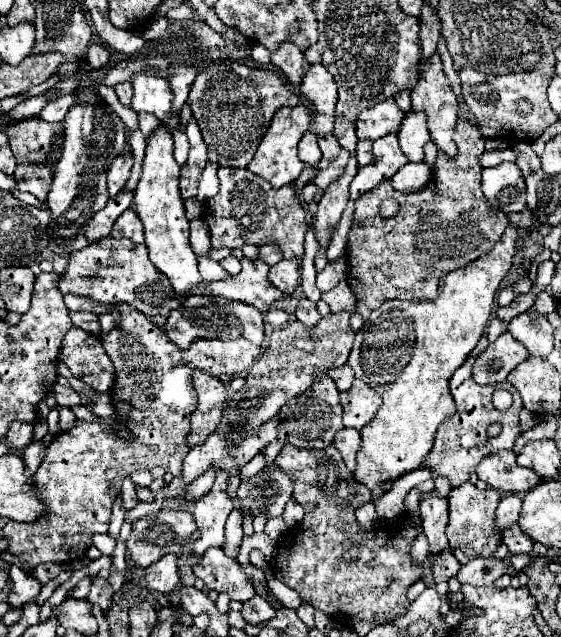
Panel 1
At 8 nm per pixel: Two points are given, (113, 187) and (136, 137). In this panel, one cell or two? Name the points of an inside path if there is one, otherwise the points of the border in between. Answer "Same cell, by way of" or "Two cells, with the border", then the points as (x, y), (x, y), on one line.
Two cells, with the border (122, 191), (122, 189), (125, 187), (125, 184), (127, 183), (127, 180), (129, 179), (131, 168), (133, 167), (133, 157), (130, 151)

